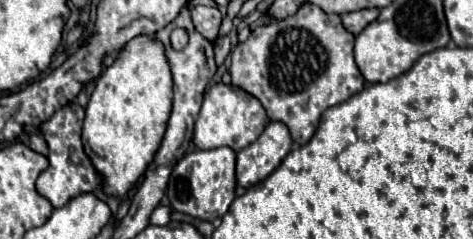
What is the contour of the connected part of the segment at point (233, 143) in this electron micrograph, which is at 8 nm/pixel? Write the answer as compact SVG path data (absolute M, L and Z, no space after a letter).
M215 83L207 89L203 97L203 105L193 129L193 143L199 149L215 149L215 147L231 147L233 151L241 151L251 145L267 127L269 119L263 105L249 93L245 97L233 87L225 83Z

